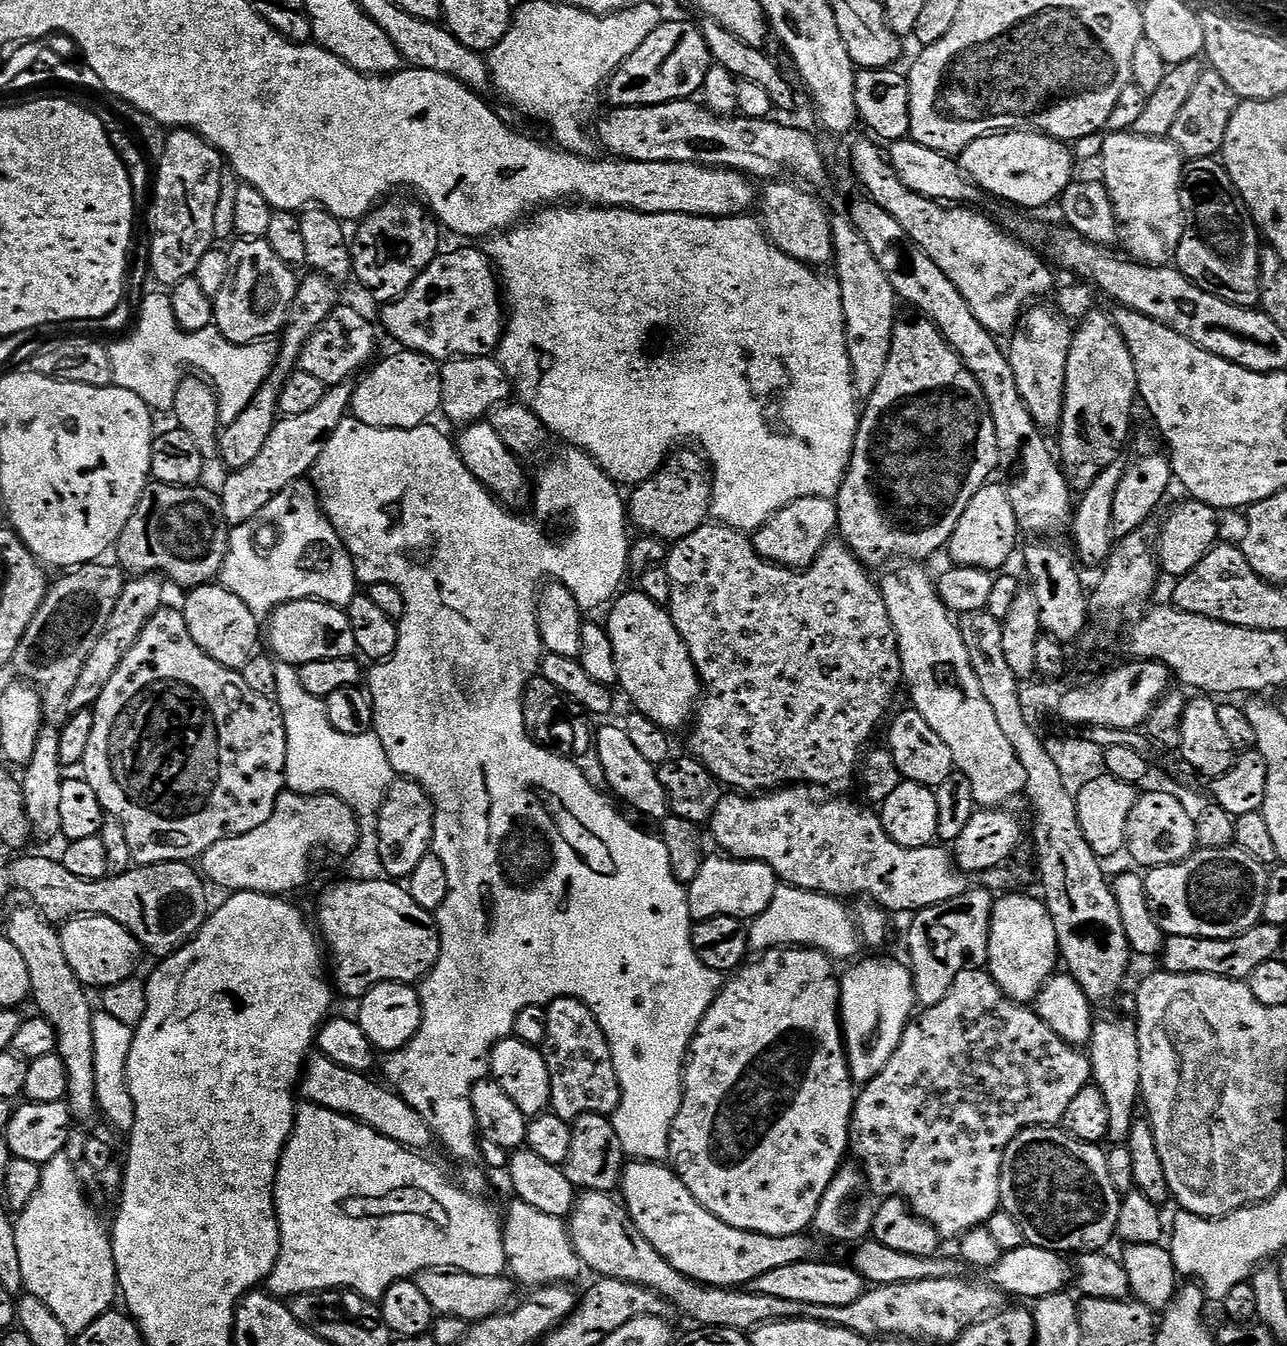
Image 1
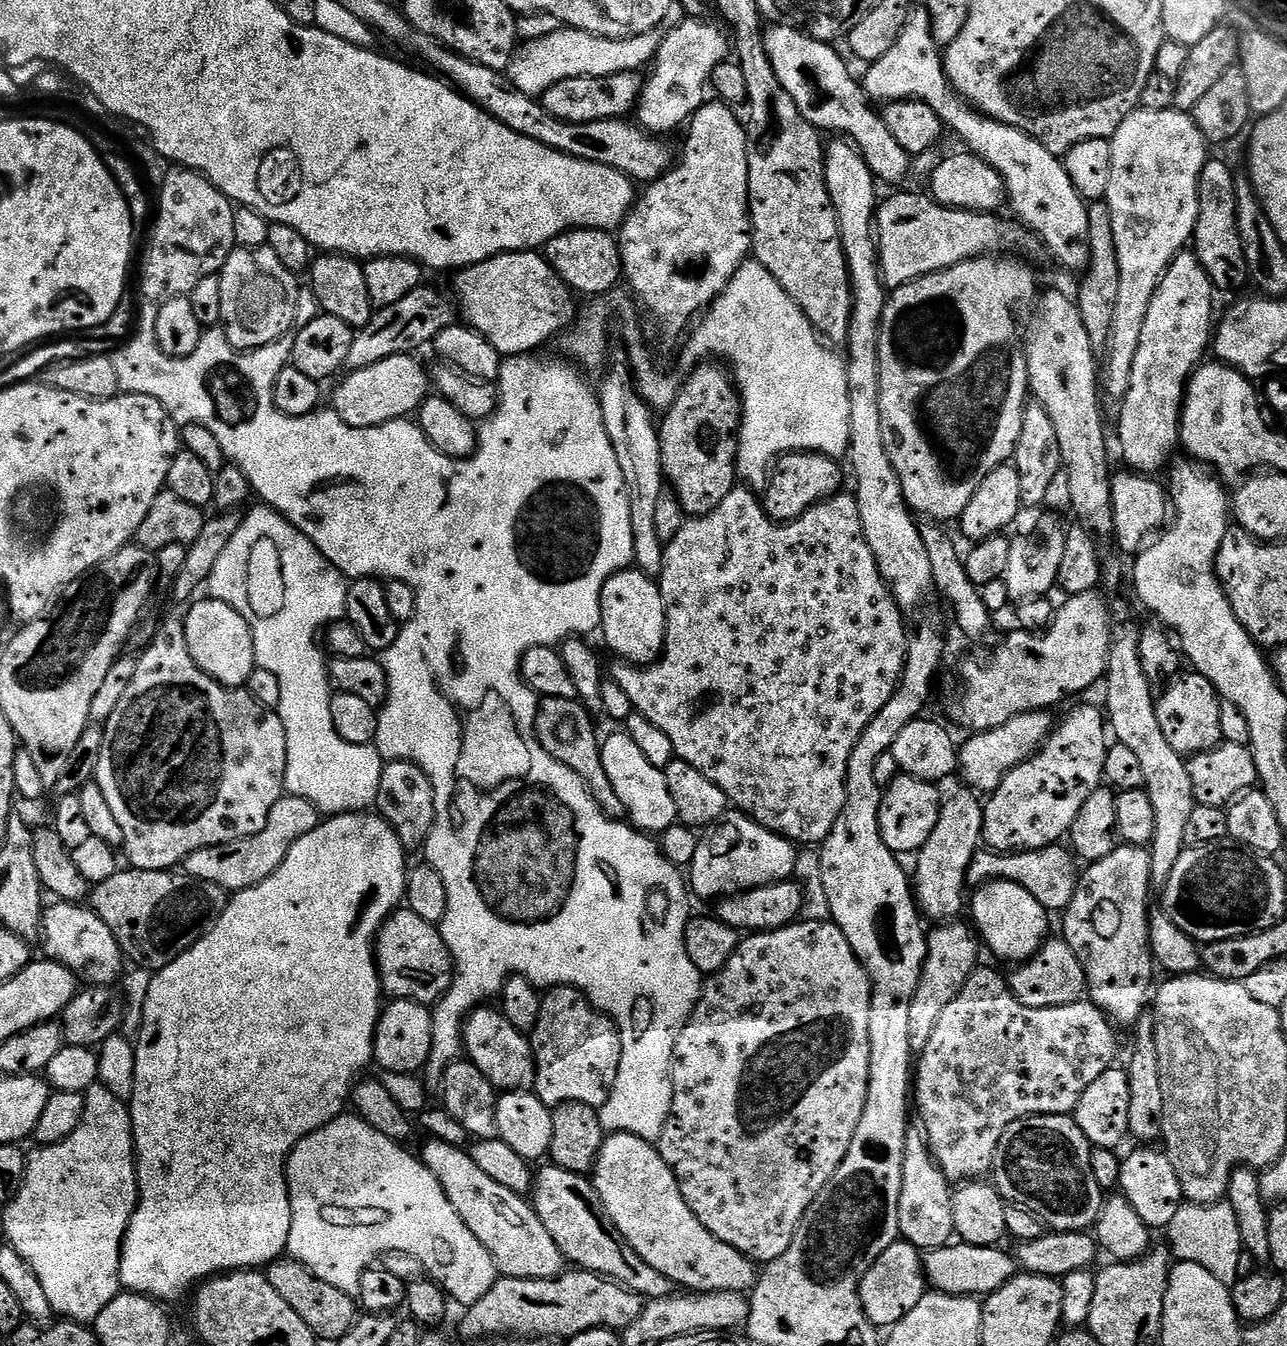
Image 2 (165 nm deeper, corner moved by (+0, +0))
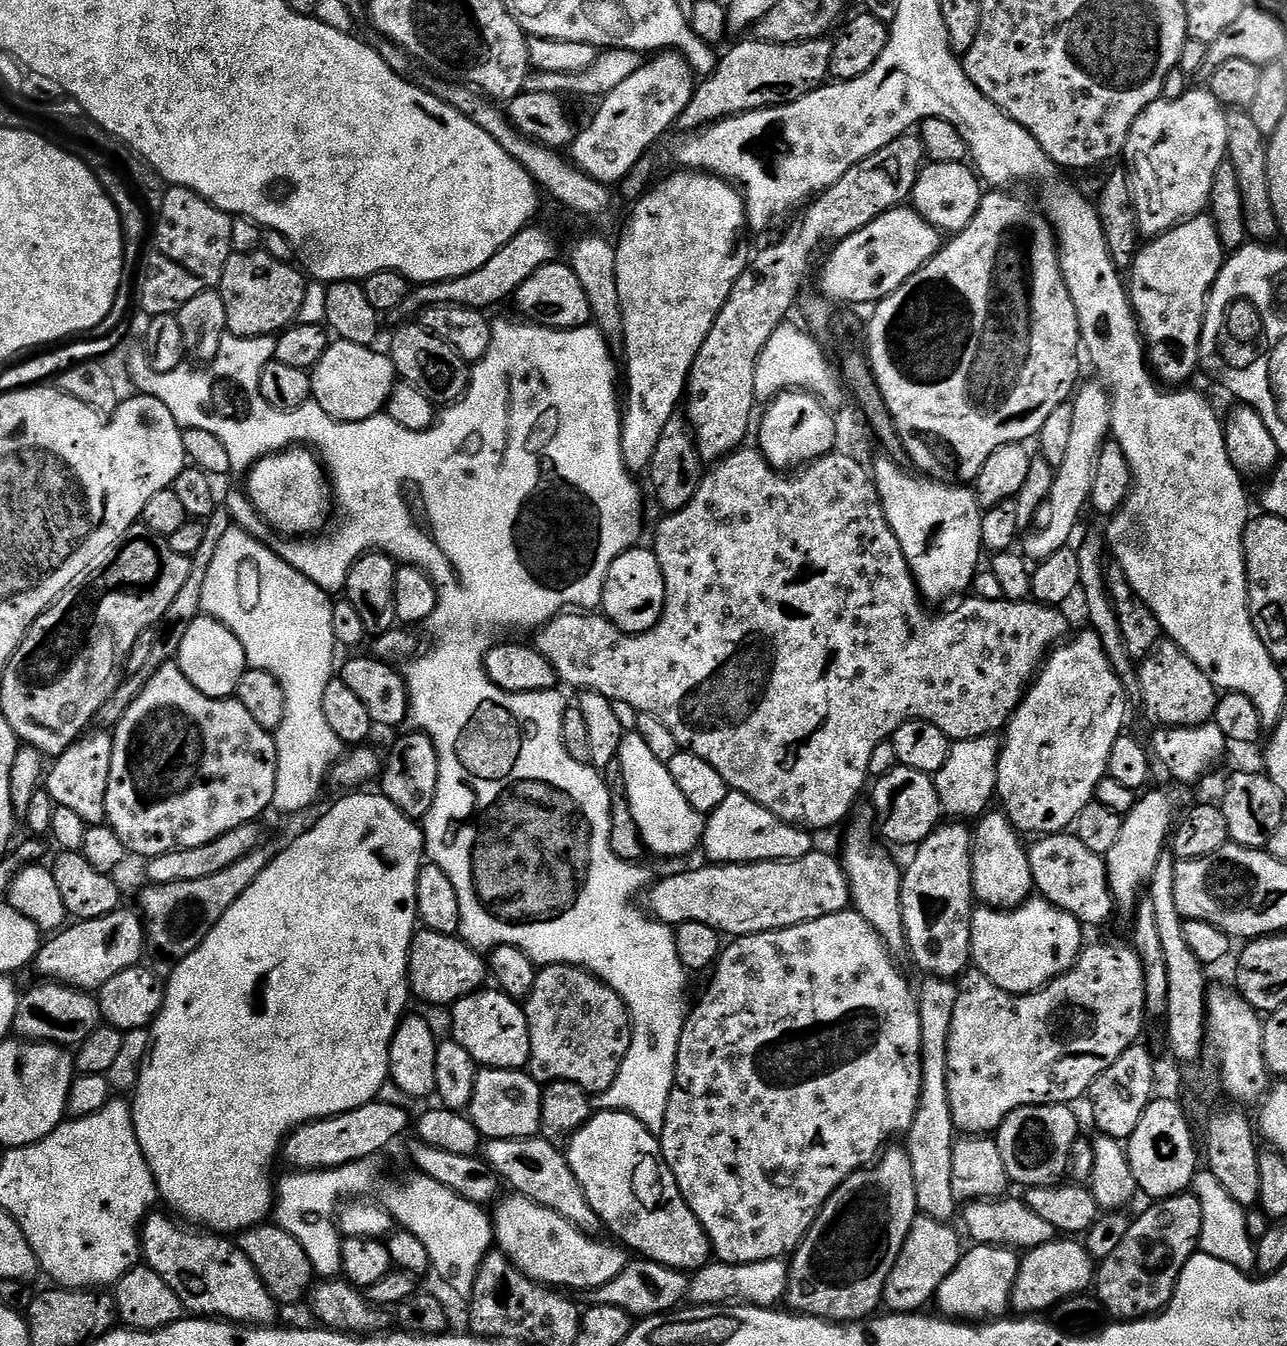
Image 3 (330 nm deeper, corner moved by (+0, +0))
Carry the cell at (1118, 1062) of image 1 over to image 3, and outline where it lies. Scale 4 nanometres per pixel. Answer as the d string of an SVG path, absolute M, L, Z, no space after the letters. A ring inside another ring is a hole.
M1145 791L1137 799L1136 805L1123 817L1118 842L1114 842L1106 857L1111 903L1115 907L1117 904L1128 914L1135 913L1136 905L1142 896L1142 889L1151 881L1158 866L1158 858L1166 850L1166 843L1174 830L1174 821L1178 816L1176 800L1170 793L1152 791Z

